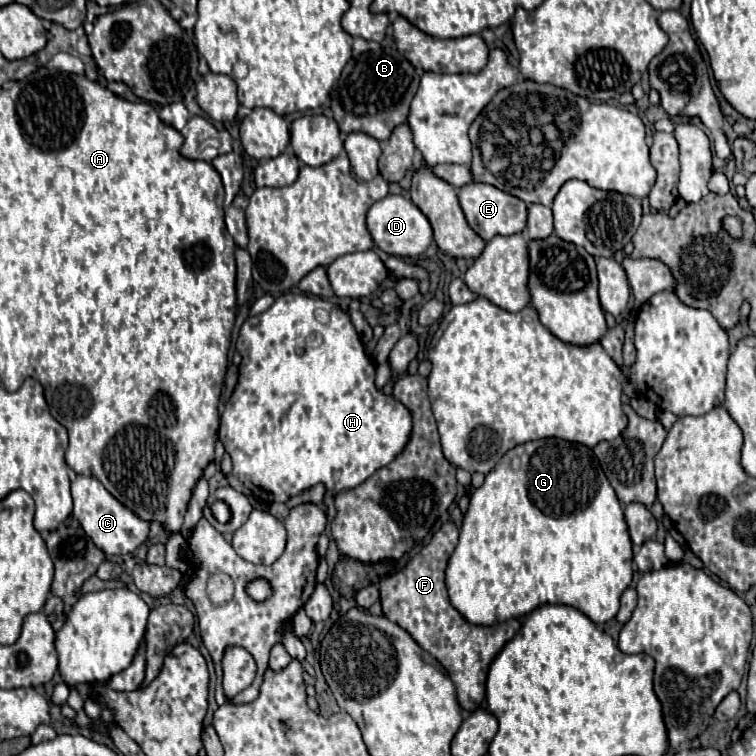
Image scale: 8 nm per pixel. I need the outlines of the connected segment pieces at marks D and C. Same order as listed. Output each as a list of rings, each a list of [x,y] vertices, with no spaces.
[[[387,195],[385,199],[373,203],[367,211],[367,227],[379,249],[399,257],[417,257],[425,253],[433,241],[429,219],[419,211],[417,205],[413,205],[411,199],[405,199],[403,195]]]
[[[77,475],[77,479],[71,483],[71,497],[73,517],[105,555],[133,553],[147,539],[149,523],[141,521],[141,517],[137,517],[131,509],[125,509],[125,505],[121,505],[95,477]]]

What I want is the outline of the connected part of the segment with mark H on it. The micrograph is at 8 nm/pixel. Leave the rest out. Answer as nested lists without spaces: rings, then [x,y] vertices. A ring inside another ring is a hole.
[[[281,295],[275,299],[275,303],[263,311],[261,315],[249,317],[239,331],[237,339],[237,351],[241,355],[241,365],[239,365],[239,383],[231,395],[231,399],[225,405],[225,411],[221,415],[221,429],[219,429],[219,439],[225,445],[225,451],[231,455],[233,461],[233,475],[261,501],[261,503],[271,503],[271,501],[281,501],[285,503],[289,497],[305,491],[307,487],[313,487],[317,483],[325,483],[327,493],[337,495],[343,489],[353,489],[359,483],[363,483],[367,477],[371,477],[377,469],[385,467],[387,463],[393,461],[395,455],[403,451],[403,447],[409,441],[411,433],[411,413],[405,405],[395,401],[391,395],[383,395],[375,387],[375,363],[369,355],[365,355],[363,343],[359,339],[359,333],[355,331],[351,317],[347,311],[343,311],[339,305],[333,305],[329,301],[323,301],[319,297],[311,295]],[[315,309],[325,309],[329,313],[327,323],[319,323],[315,319]]]

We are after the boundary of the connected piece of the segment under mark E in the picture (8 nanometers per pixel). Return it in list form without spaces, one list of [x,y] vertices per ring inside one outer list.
[[[471,181],[469,185],[463,185],[459,189],[459,203],[467,217],[467,223],[483,241],[489,241],[495,235],[521,233],[527,225],[527,205],[521,199],[517,199],[509,193],[503,193],[501,189],[497,189],[493,185],[475,183],[475,181]]]

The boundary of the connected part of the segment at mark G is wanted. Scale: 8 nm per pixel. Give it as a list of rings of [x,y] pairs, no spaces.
[[[549,437],[549,439],[527,441],[523,445],[509,449],[501,457],[501,461],[485,475],[485,483],[479,489],[475,489],[475,493],[471,495],[469,509],[467,509],[463,525],[461,525],[459,543],[457,543],[453,555],[449,557],[445,581],[447,581],[447,591],[449,591],[449,599],[451,599],[453,607],[467,621],[471,621],[475,625],[497,625],[497,623],[503,623],[513,617],[525,617],[527,613],[531,613],[533,609],[537,609],[539,605],[545,605],[545,603],[561,603],[561,605],[581,609],[581,613],[585,613],[591,621],[595,621],[597,625],[603,625],[605,621],[613,619],[619,611],[619,597],[629,587],[631,577],[633,577],[631,561],[633,561],[633,551],[631,551],[631,537],[627,533],[627,523],[623,517],[623,505],[617,499],[615,489],[607,481],[597,457],[593,455],[593,451],[587,445]]]

